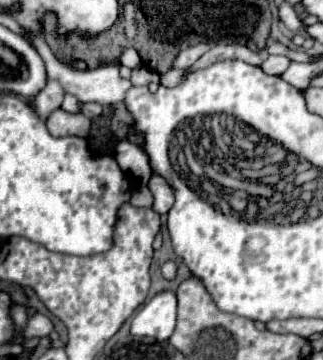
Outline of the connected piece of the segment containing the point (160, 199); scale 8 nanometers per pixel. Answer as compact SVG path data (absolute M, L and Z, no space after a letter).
M157 174L151 176L147 186L149 186L149 190L153 192L153 198L155 198L151 208L157 214L167 214L171 210L171 206L173 206L173 190L171 190L171 186L165 182L165 178L161 178Z

